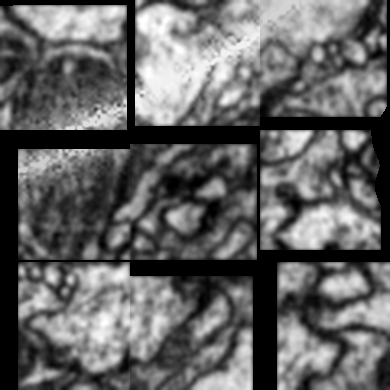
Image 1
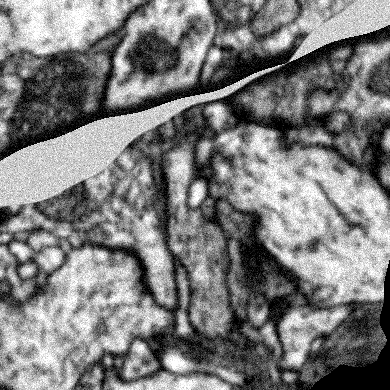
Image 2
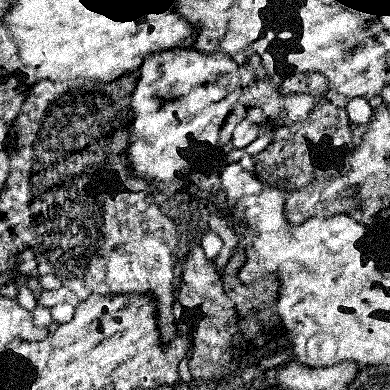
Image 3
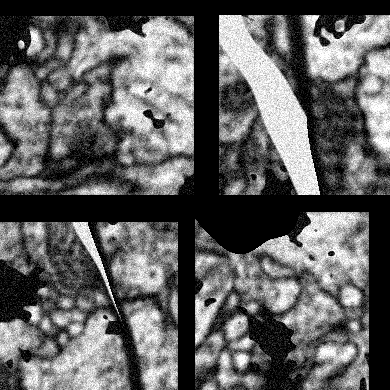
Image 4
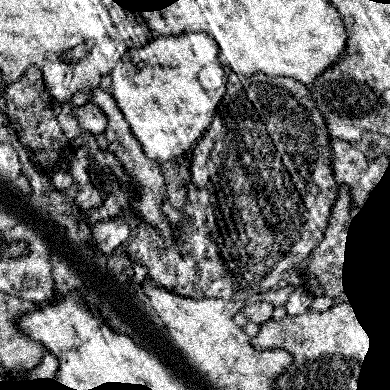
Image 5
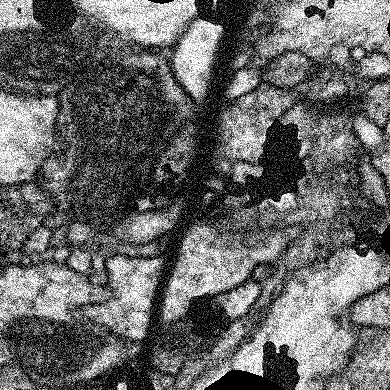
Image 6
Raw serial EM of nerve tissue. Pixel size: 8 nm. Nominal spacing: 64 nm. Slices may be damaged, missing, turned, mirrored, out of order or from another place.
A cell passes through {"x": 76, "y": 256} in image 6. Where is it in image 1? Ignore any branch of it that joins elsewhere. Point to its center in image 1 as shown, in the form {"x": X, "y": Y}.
{"x": 52, "y": 275}

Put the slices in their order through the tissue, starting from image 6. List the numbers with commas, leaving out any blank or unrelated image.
6, 1, 5, 4, 3, 2

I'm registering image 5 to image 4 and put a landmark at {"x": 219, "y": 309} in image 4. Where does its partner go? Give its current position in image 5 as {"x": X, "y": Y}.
{"x": 121, "y": 101}

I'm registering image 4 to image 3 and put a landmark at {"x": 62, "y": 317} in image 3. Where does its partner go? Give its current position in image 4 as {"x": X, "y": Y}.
{"x": 70, "y": 337}

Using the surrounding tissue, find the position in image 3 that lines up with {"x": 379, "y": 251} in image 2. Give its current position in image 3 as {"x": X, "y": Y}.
{"x": 377, "y": 297}

